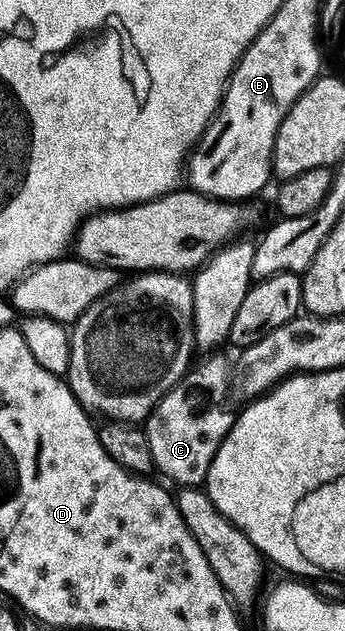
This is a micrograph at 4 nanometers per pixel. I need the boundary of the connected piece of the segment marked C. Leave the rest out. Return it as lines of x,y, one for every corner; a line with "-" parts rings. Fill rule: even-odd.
223,352
206,355
203,366
196,365
160,398
145,420
145,433
149,452
153,452
155,470
172,478
183,488
199,488
206,483
217,448
223,437
231,431
232,415
227,415
215,402
227,398
227,385
231,382
231,362

